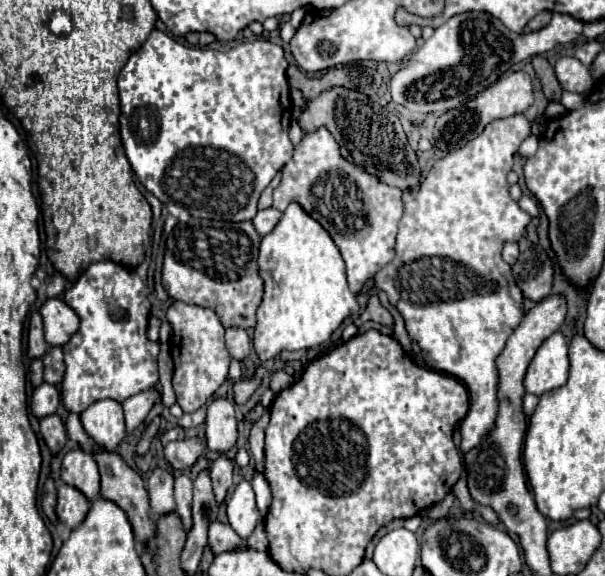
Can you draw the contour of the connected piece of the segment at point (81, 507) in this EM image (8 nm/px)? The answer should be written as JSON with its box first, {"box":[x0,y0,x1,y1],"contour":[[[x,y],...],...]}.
{"box":[56,482,90,528],"contour":[[[60,482],[58,484],[58,506],[56,514],[62,524],[68,528],[76,528],[88,514],[90,510],[90,500],[74,486]]]}

